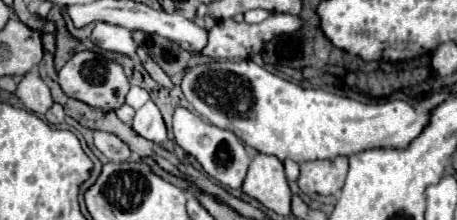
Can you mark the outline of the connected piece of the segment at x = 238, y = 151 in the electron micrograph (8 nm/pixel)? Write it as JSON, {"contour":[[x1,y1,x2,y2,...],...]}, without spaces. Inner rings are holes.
{"contour":[[178,107,174,111,174,139,186,153,190,153,198,159,198,163,202,165,206,175,210,175,218,183,232,187,232,189,242,187,248,165,250,165,250,157,246,155,244,145,240,143,240,139,232,131,220,129,220,127,200,119,198,115,194,115,190,109]]}

